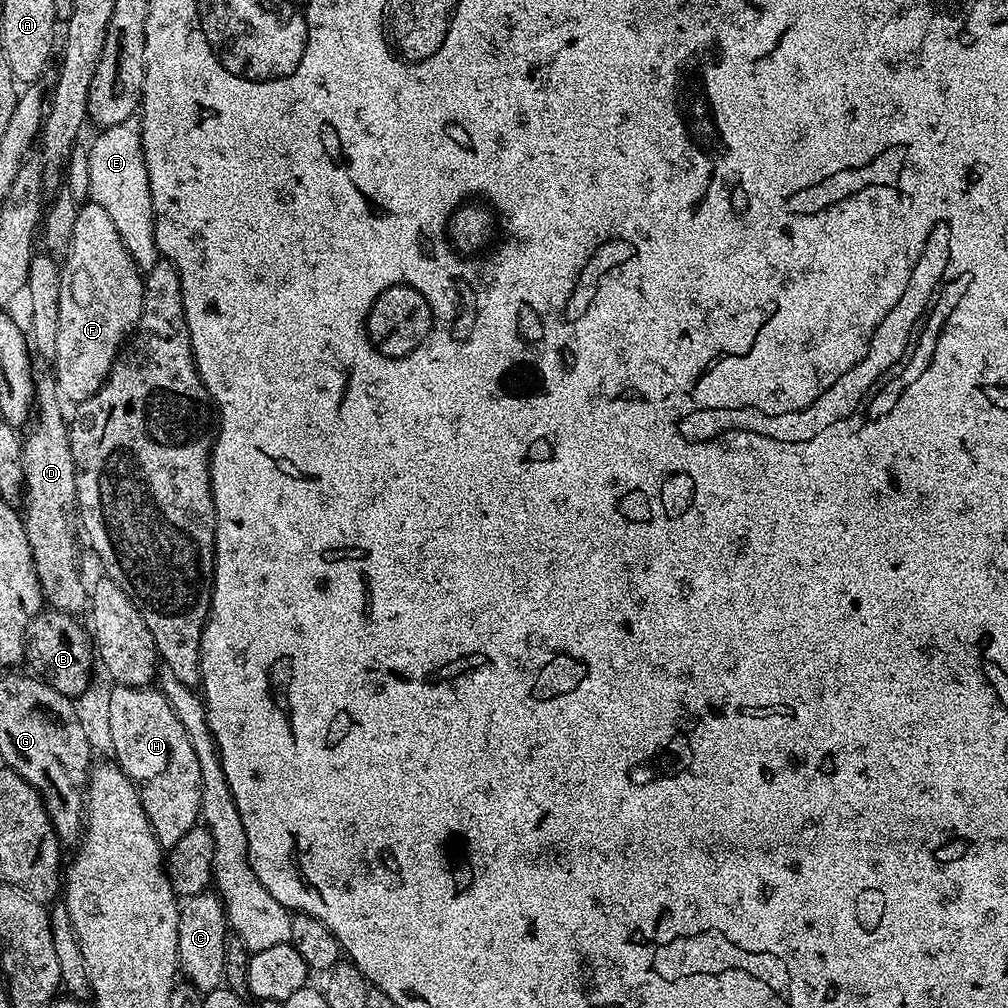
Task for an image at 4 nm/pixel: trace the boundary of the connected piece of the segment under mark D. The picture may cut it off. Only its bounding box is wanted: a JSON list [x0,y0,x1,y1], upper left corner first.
[22,375,90,614]

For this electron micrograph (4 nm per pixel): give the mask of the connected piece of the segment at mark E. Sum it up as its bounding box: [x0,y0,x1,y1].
[88,118,161,270]

